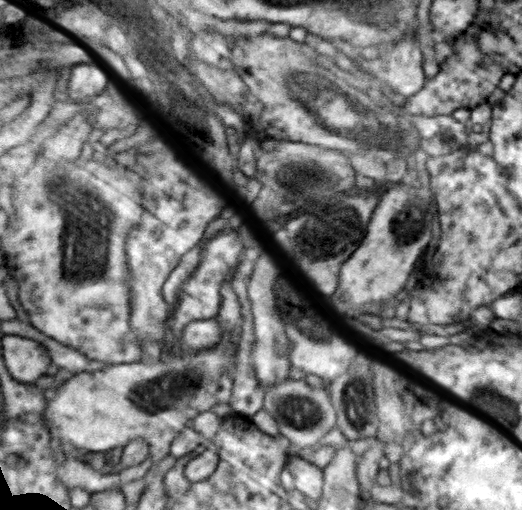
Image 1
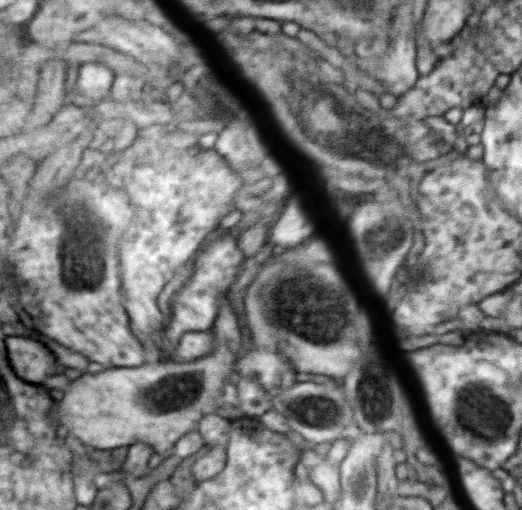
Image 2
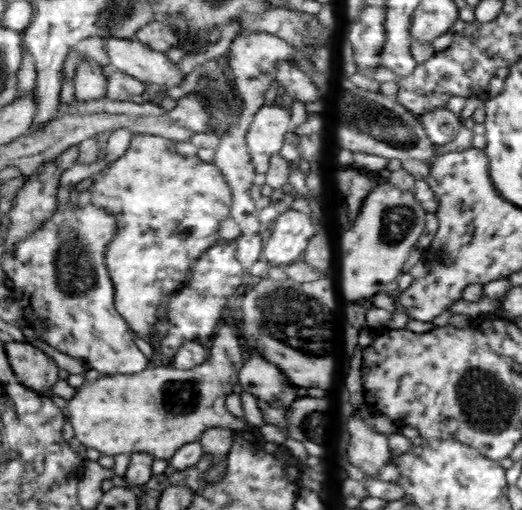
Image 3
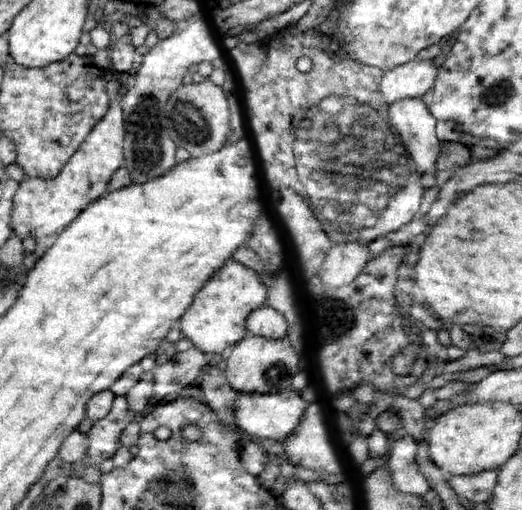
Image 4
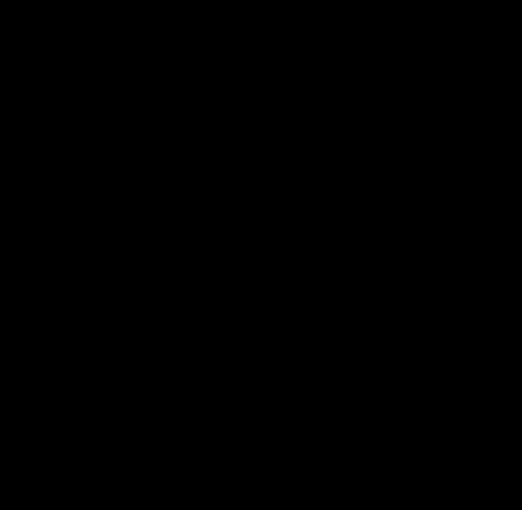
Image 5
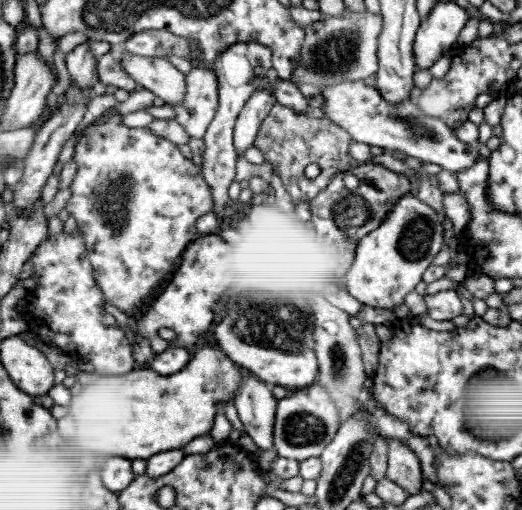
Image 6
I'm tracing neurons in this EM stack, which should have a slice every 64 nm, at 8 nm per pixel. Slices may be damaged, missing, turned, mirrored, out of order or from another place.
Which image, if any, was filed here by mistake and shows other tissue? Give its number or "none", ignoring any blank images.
4

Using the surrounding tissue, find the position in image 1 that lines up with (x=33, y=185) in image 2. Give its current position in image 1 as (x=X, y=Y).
(x=34, y=175)

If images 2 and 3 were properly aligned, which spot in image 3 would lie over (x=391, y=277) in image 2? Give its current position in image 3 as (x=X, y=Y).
(x=403, y=256)

